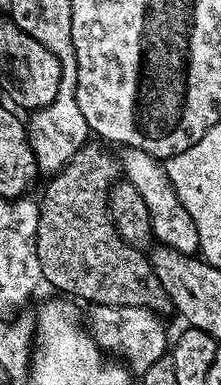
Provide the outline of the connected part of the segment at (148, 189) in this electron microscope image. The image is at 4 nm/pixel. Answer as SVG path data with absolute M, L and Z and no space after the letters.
M133 147L123 148L119 152L118 163L122 168L123 178L131 181L138 189L138 193L142 193L142 198L146 201L146 209L150 209L155 242L170 249L178 249L178 253L183 255L195 256L200 250L198 225L194 225L190 213L182 209L182 201L178 201L178 195L174 193L170 185L170 177L165 164L150 153Z

